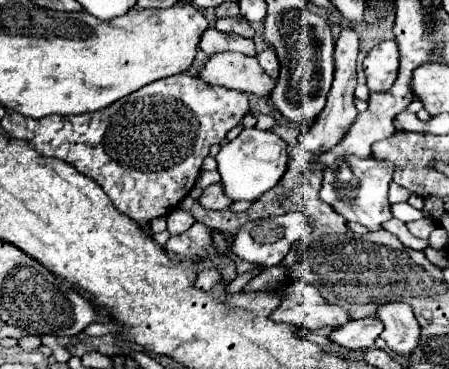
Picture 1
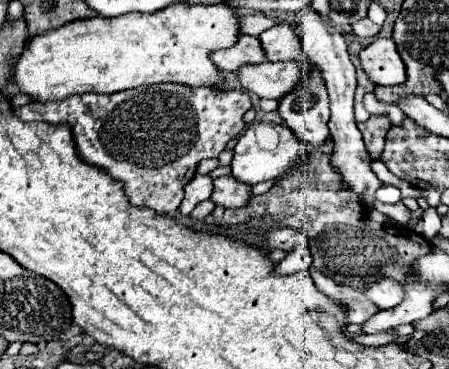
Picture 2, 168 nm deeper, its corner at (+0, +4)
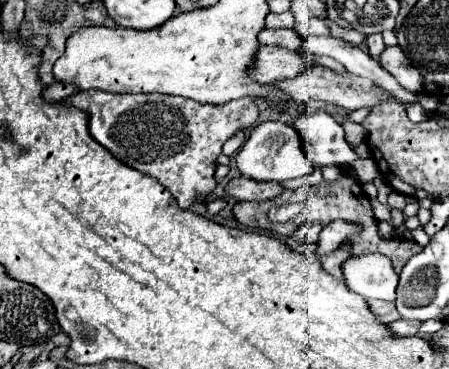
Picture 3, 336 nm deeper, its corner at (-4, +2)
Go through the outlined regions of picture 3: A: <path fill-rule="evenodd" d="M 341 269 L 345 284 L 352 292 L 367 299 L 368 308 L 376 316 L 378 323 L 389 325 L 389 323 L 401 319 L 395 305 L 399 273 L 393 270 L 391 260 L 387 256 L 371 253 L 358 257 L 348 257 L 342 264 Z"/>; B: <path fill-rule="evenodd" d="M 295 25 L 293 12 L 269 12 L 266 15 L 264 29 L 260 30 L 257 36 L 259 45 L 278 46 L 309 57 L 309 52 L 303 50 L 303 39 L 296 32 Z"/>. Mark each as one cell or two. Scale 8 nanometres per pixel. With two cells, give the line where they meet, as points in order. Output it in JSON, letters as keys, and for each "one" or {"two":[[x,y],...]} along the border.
{"A":{"two":[[367,299],[369,297],[379,298],[394,303]]},"B":{"two":[[264,28],[279,27],[294,28]]}}

